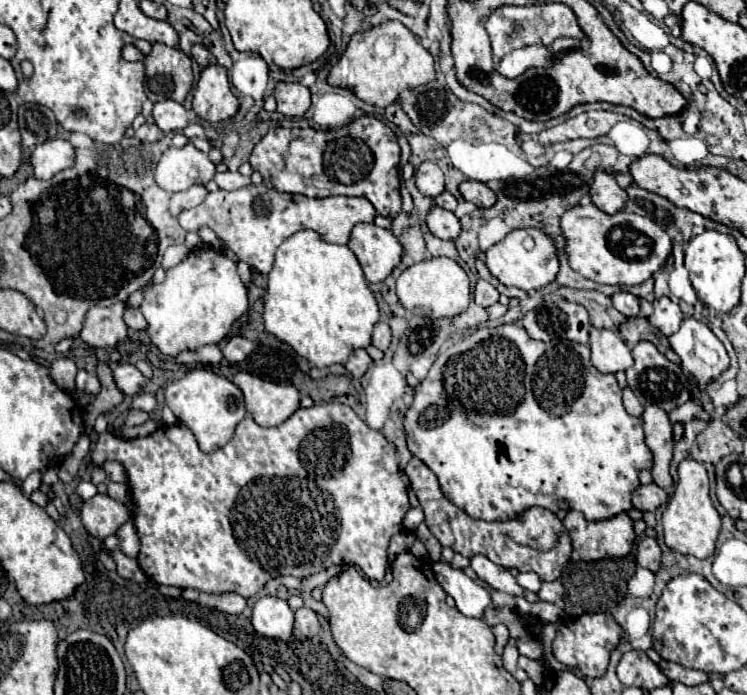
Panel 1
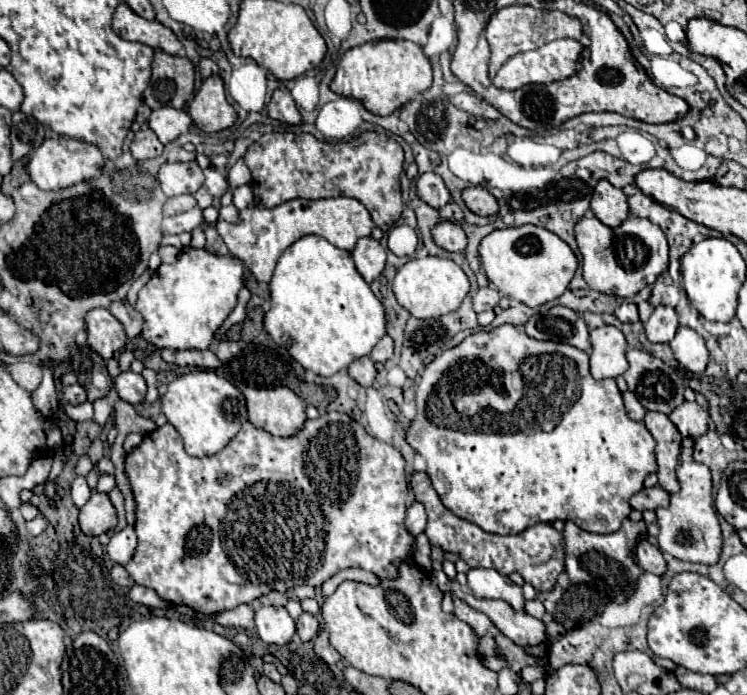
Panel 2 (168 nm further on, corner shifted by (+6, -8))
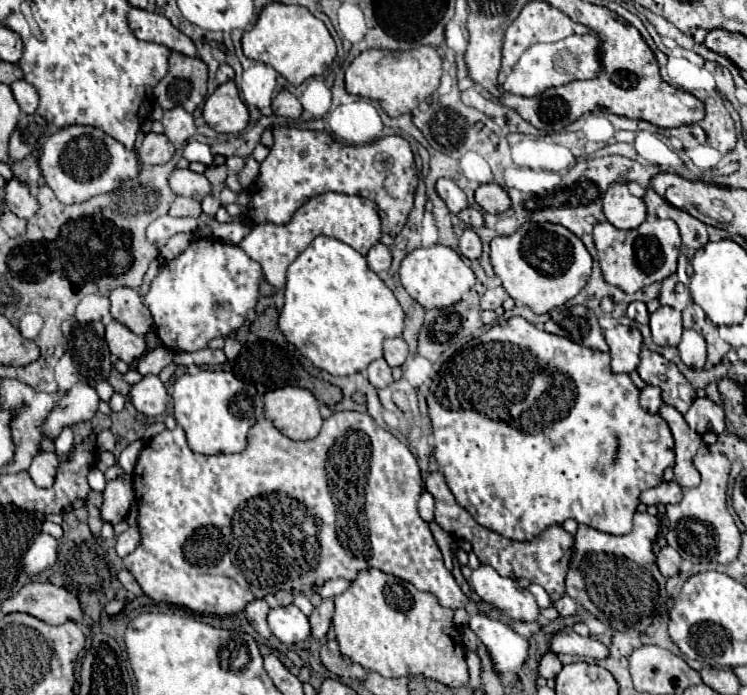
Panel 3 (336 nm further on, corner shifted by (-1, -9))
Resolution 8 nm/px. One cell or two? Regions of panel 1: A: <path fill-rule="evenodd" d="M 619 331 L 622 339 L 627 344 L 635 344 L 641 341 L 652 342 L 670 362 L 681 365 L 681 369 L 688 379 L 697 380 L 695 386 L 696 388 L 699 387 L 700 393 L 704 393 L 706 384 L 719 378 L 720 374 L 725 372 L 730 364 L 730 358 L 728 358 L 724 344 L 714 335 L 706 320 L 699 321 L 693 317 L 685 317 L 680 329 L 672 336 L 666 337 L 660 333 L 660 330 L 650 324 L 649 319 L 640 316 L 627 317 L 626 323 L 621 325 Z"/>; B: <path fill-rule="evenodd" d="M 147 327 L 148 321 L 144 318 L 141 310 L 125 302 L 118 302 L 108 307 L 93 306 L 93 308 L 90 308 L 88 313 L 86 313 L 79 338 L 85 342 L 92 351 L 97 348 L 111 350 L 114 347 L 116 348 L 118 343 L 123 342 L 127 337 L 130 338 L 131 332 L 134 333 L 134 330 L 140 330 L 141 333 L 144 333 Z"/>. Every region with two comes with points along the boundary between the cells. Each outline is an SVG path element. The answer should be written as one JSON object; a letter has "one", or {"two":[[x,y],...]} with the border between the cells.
{"A":{"two":[[668,337],[669,346],[680,359],[681,364]]},"B":{"two":[[127,304],[122,310],[122,319],[130,332]]}}

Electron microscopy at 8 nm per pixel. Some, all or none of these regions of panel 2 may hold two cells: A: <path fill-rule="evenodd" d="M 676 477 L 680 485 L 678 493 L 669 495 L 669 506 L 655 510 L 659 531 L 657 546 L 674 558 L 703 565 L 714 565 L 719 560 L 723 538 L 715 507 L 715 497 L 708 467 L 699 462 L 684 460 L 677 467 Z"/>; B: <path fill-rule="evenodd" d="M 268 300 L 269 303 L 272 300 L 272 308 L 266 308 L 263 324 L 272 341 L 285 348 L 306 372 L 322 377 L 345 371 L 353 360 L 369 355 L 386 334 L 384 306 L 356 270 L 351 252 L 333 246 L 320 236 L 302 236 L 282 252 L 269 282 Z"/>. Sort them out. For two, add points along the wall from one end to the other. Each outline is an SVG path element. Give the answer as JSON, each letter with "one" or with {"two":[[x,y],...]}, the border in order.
{"A":"one","B":"one"}

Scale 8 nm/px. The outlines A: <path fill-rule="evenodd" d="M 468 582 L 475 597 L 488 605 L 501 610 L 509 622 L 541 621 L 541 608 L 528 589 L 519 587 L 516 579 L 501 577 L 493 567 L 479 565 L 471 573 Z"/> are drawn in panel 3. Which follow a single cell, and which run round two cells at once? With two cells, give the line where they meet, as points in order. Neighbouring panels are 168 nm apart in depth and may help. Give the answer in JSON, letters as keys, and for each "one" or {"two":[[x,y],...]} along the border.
{"A":"one"}

